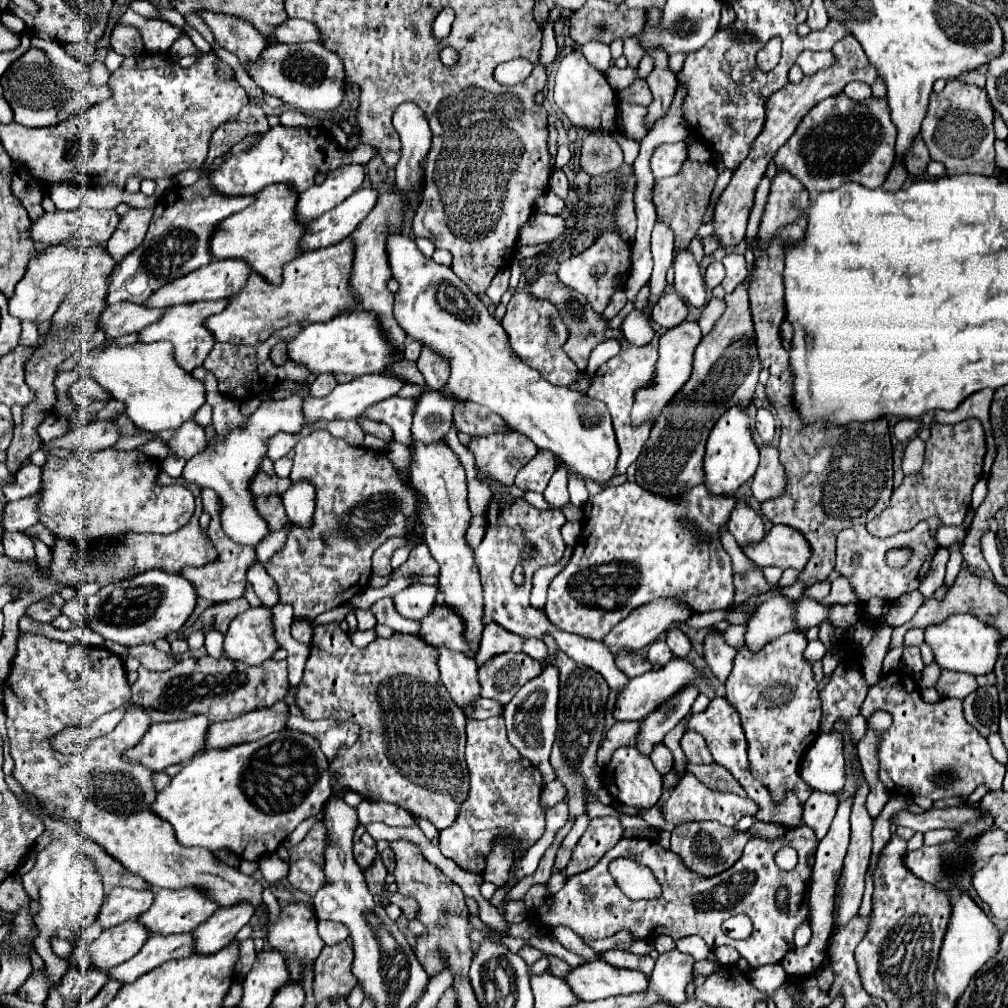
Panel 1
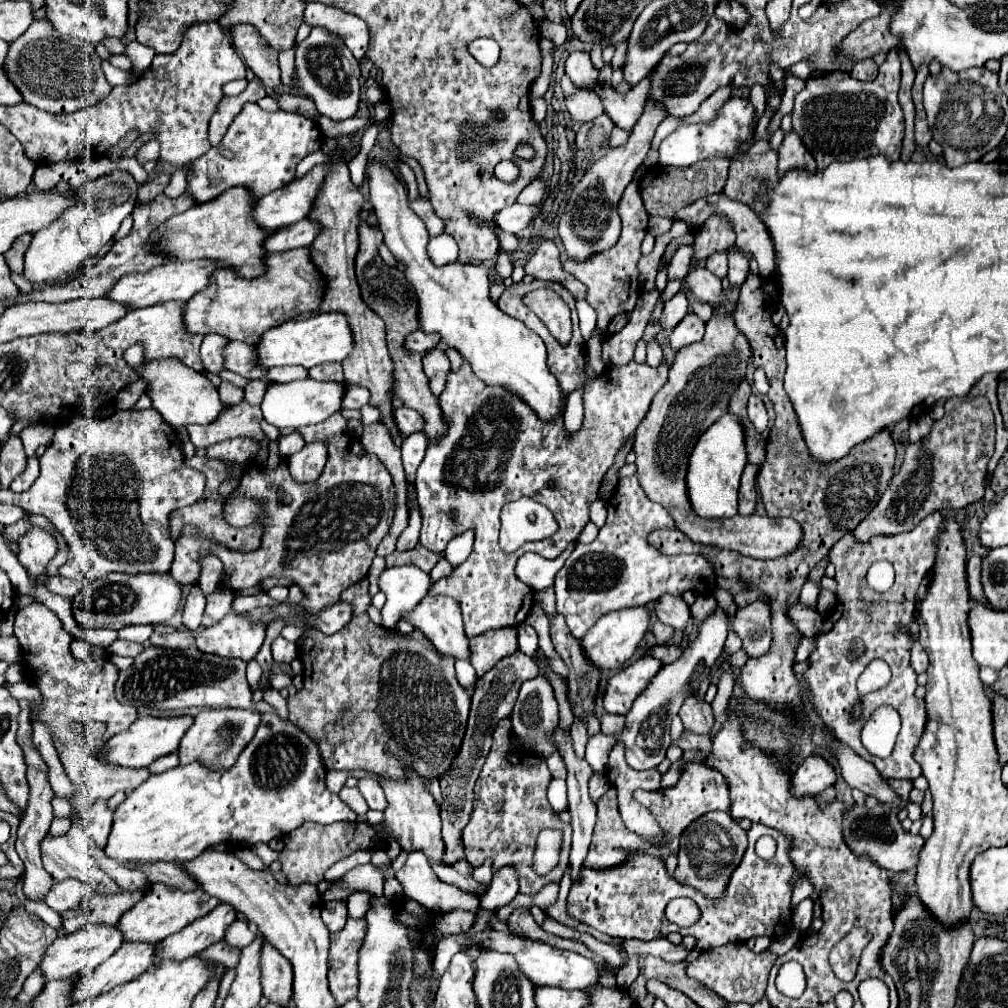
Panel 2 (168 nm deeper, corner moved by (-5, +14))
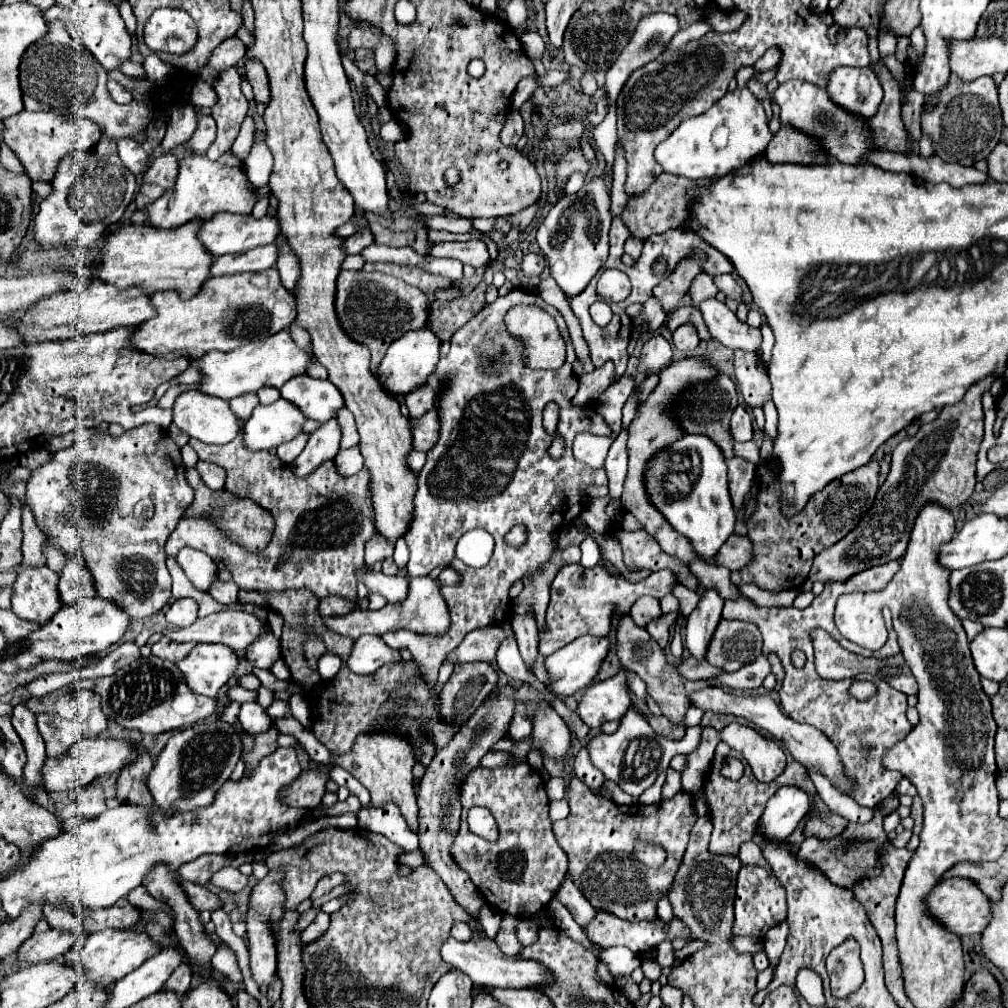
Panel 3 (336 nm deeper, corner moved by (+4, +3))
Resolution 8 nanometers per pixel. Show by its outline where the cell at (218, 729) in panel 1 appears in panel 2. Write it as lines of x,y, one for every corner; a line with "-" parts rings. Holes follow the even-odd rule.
241,708
201,710
193,718
193,724
187,728
185,736
179,742
179,750
177,750
179,764
199,762
201,766
207,766
213,770
229,770
237,762
237,756
241,754
241,750
255,736
259,722
261,722
261,714
251,710
241,710

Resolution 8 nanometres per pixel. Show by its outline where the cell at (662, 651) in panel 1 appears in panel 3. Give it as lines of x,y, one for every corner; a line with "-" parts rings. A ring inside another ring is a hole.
668,613
668,615
664,615
664,619
652,621
652,623
646,627
646,631
658,641
658,645
660,645
662,649
668,645
668,627
674,623
674,619
676,619
676,615
674,615
674,613

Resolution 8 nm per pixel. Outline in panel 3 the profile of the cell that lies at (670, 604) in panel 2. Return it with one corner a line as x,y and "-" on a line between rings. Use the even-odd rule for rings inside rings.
654,597
638,599
638,603
636,603
636,605
632,605
630,617
634,619
634,623
636,623
636,625
646,627
650,621
654,621
654,619
660,619
660,617
662,617
660,601
658,601
658,599
654,599

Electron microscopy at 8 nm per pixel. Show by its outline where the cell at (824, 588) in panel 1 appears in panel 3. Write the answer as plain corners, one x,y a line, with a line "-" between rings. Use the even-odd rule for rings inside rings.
984,379
984,383
972,385
960,403
944,407
932,423
922,425
914,437
904,439
894,449
890,473
878,489
870,513
840,543
816,555
808,575
810,581
844,581
856,571
900,559
906,553
914,521
926,503
954,509
970,499
976,483
976,453
984,435
980,395
990,389
992,381

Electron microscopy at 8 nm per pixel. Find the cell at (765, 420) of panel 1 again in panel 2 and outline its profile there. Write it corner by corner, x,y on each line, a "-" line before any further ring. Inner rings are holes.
757,396
749,398
747,416
749,416
749,420
757,432
763,432
767,428
767,410
765,410
765,404

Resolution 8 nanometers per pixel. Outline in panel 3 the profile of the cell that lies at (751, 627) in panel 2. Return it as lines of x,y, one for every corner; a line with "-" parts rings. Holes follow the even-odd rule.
722,619
708,647
706,661
722,671
738,671
762,655
762,639
754,623

